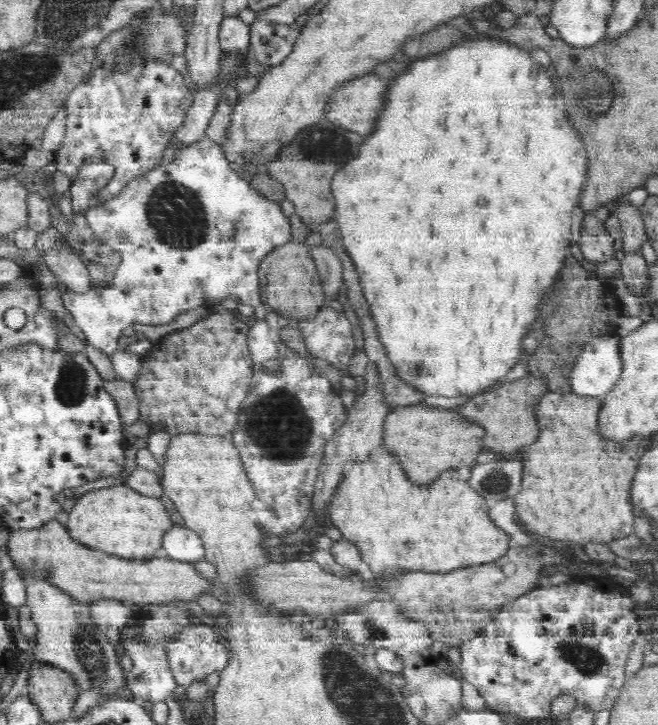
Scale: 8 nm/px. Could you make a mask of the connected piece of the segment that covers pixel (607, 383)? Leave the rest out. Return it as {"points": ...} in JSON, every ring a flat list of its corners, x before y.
{"points":[[602,336,586,346,570,376,570,390,574,394,598,399,610,392,622,370,618,344,618,336]]}

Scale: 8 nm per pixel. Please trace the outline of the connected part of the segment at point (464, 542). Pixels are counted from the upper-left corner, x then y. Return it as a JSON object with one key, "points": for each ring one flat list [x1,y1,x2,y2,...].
{"points":[[374,450,374,454,368,462,356,462,346,470,346,478,338,490,338,494,332,499,329,508,330,522,342,533,344,539,353,542,357,549,361,552,364,562,371,568,375,578,382,580,400,579,398,576,408,574,408,572,450,572,450,570,458,570,464,566,474,566,474,564,484,564,484,562,494,562,500,556,504,556,510,548,510,536,506,531,500,529,492,519,490,519,489,510,491,507,482,497,480,493,476,494,470,484,466,480,462,480,462,476,454,470,454,472,444,472,442,478,438,478,438,482,430,484,430,488,418,488,414,484,410,484,406,480,406,476,402,476,402,468,398,468,398,464,394,464,394,460,390,460,390,456,386,456,386,452,382,450]]}

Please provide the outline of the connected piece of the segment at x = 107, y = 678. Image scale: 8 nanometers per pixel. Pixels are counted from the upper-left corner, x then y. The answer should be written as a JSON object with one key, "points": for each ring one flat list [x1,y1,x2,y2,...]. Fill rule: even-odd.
{"points":[[26,579,27,607,37,626,37,646,32,653,33,663,53,664,70,675,78,694,96,690,100,693,99,703,110,699,129,697,127,677,116,649,103,631,90,618,89,605,70,599,44,579]]}

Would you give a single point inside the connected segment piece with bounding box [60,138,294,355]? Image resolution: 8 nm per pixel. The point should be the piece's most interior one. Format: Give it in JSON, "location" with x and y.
{"location":[164,224]}

